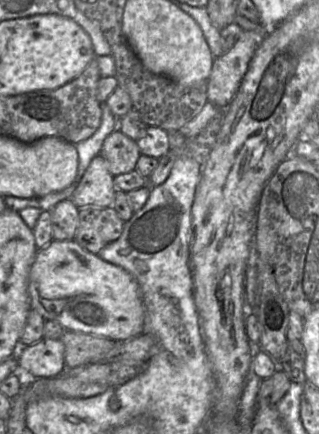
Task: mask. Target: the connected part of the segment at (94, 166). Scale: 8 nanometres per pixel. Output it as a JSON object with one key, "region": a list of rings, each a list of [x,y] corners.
{"region":[[[95,156],[74,190],[71,200],[79,208],[113,205],[116,186],[104,158]]]}

